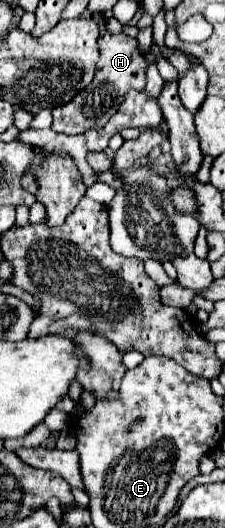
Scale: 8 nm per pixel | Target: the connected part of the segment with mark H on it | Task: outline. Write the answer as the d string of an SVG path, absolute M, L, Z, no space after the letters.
M106 32L98 40L100 60L96 64L94 80L80 90L68 104L54 108L54 124L52 130L80 130L80 128L104 128L104 124L112 118L112 114L124 102L128 90L144 90L146 86L146 68L148 62L144 54L138 50L138 40L126 34L110 34Z

